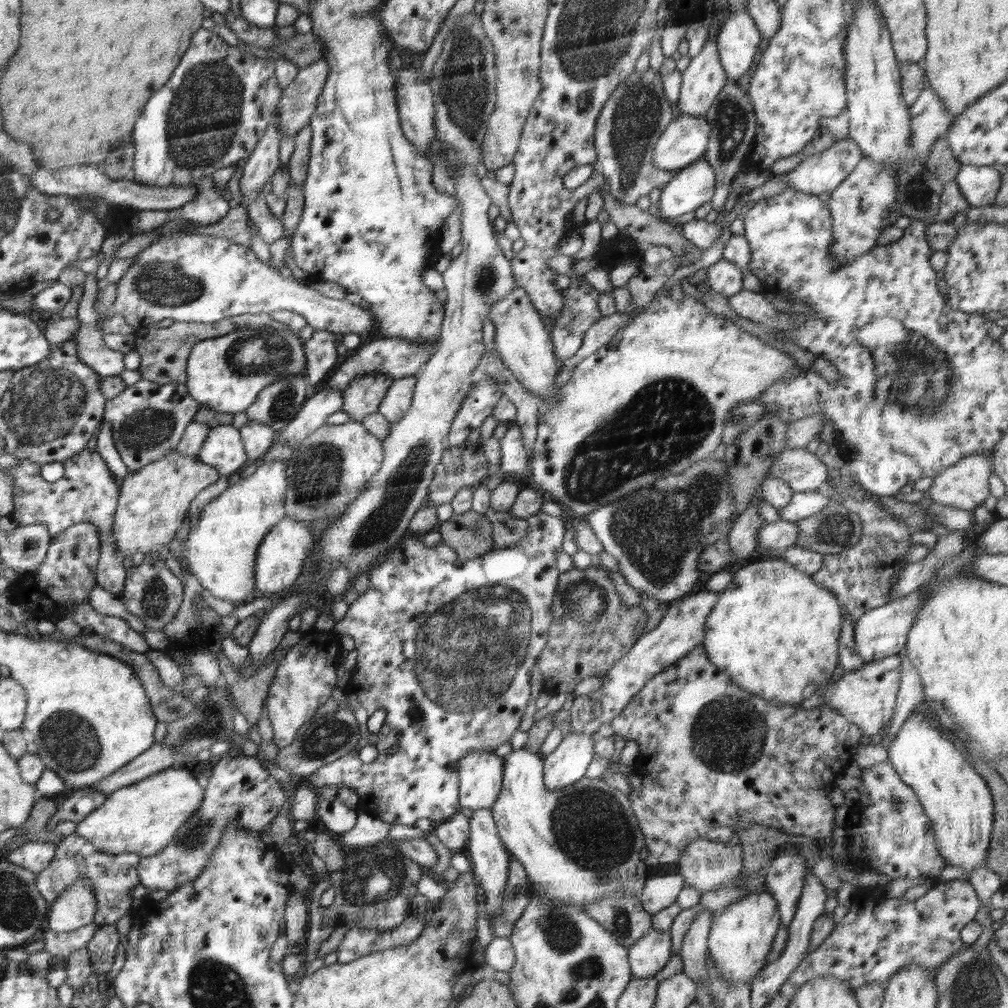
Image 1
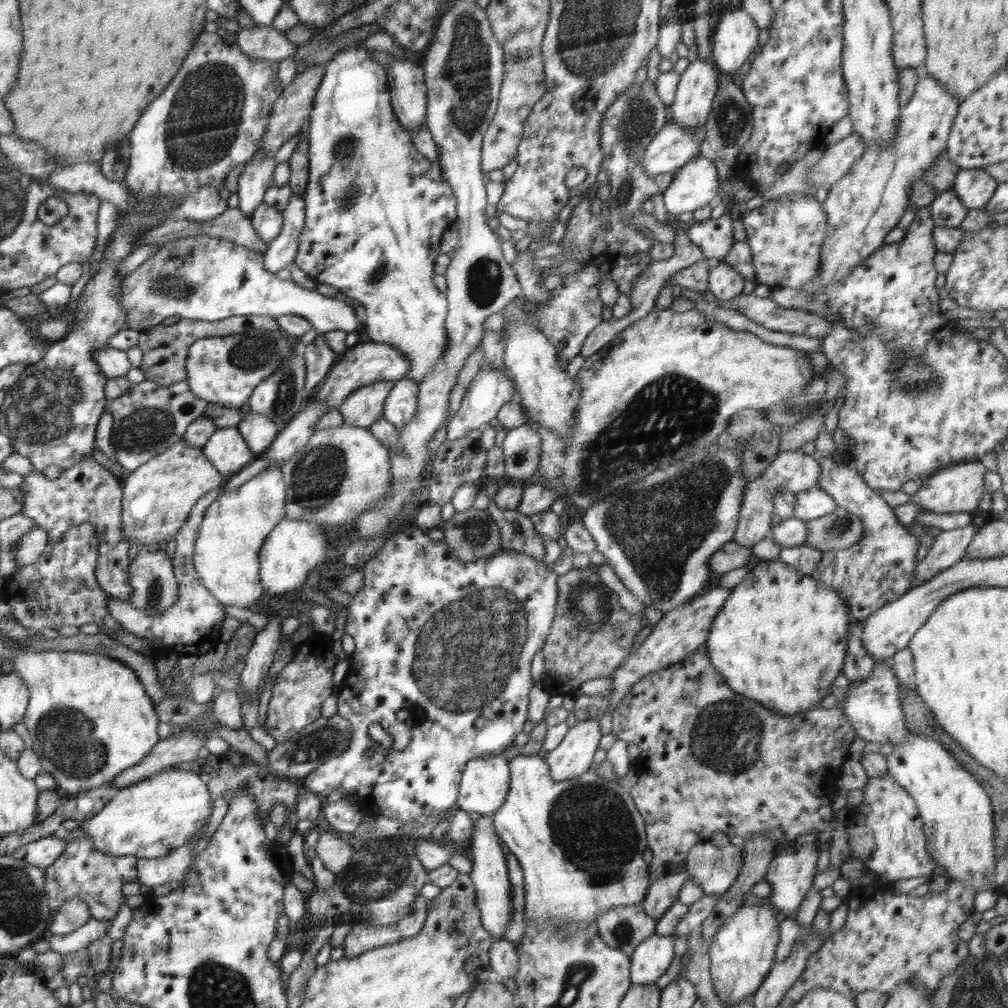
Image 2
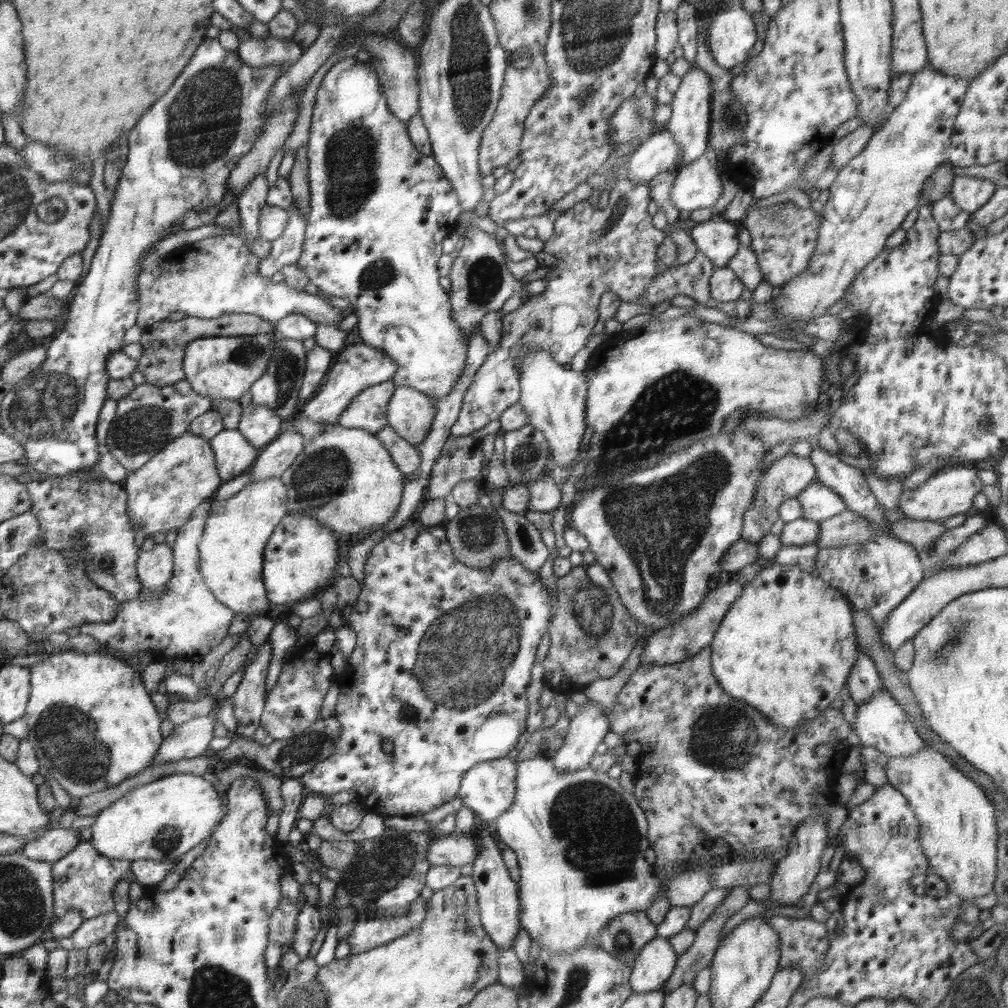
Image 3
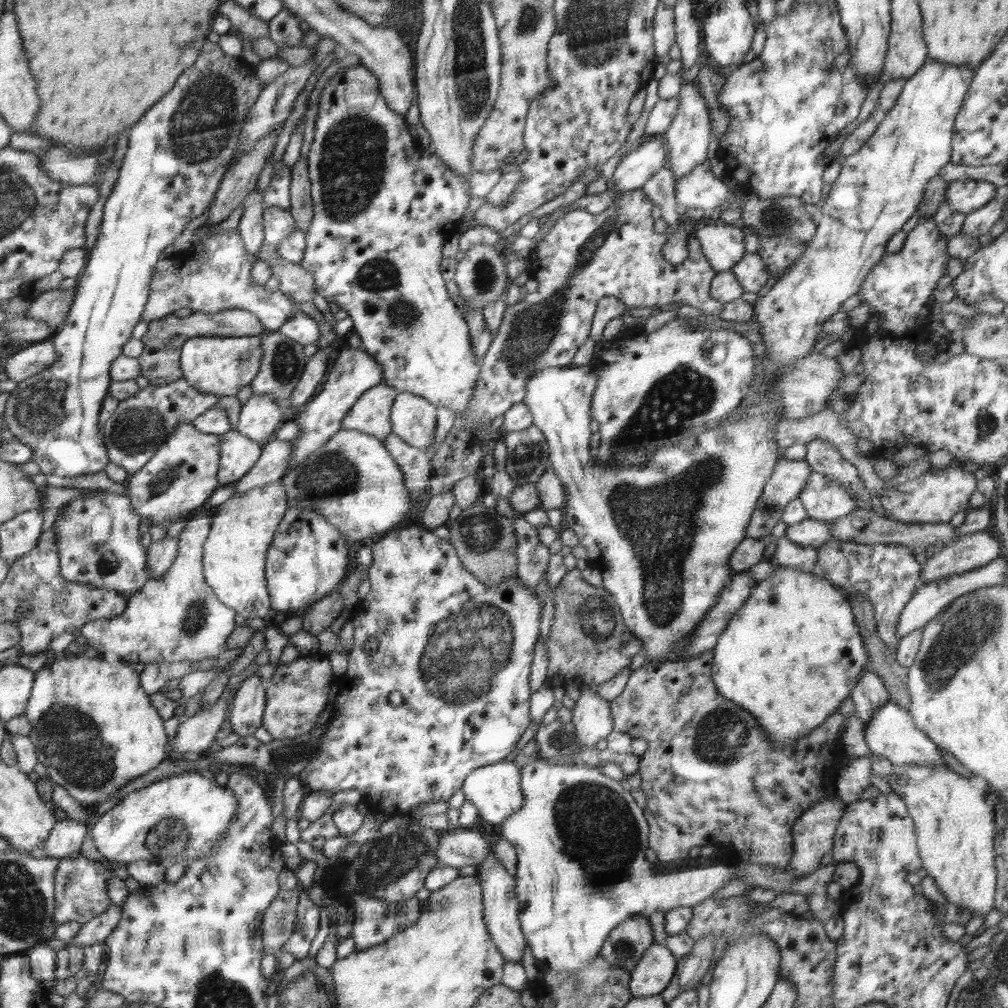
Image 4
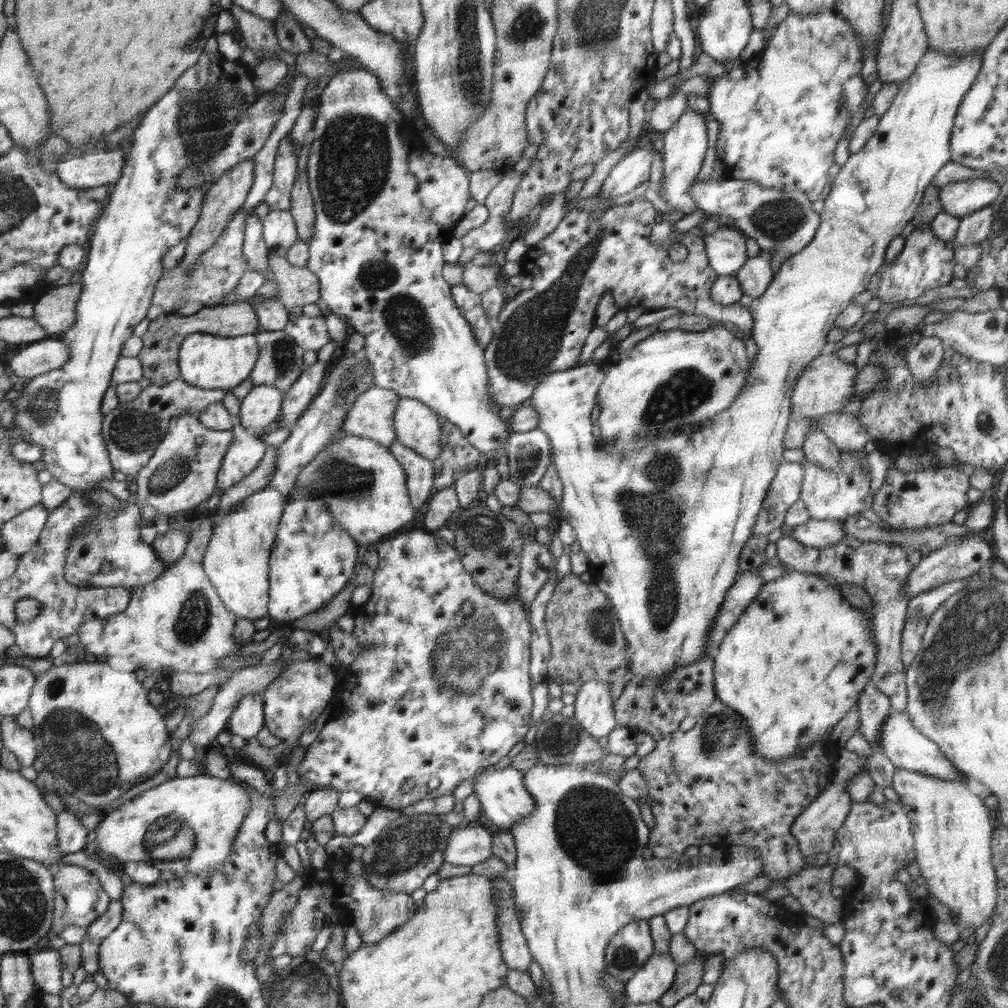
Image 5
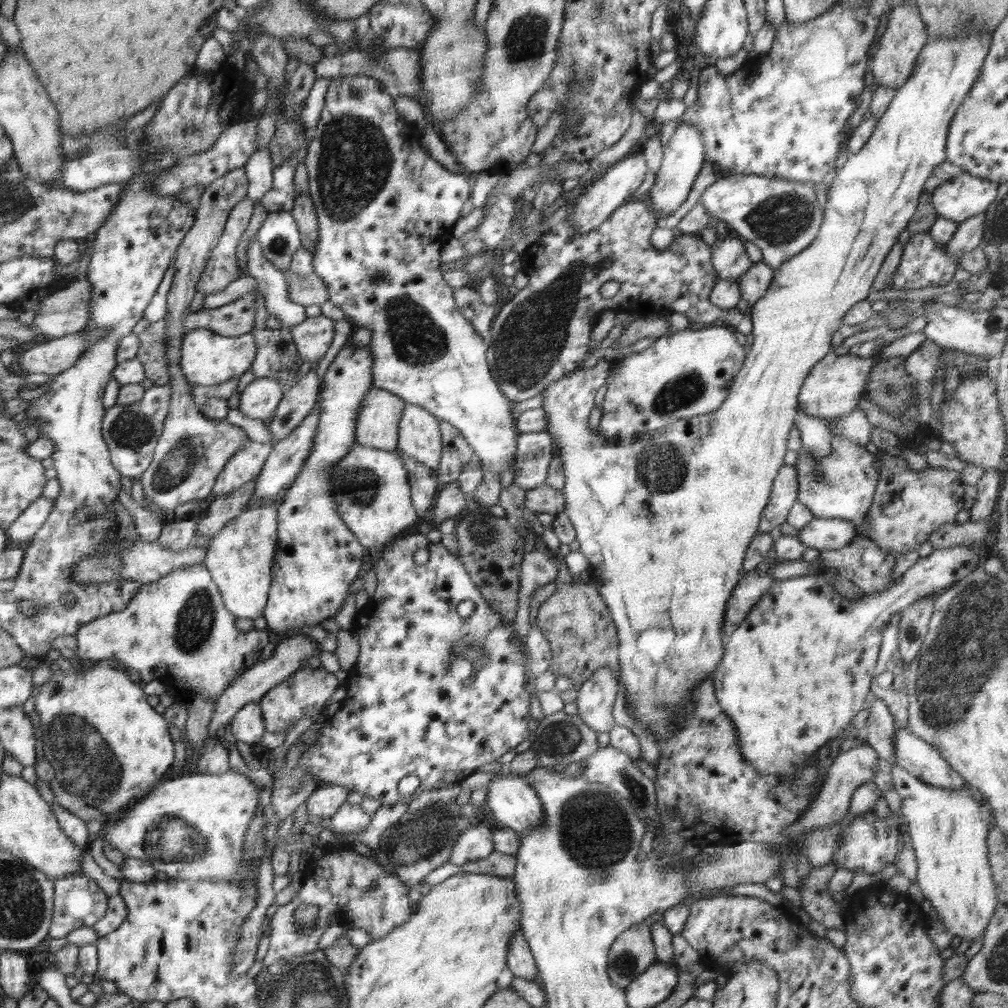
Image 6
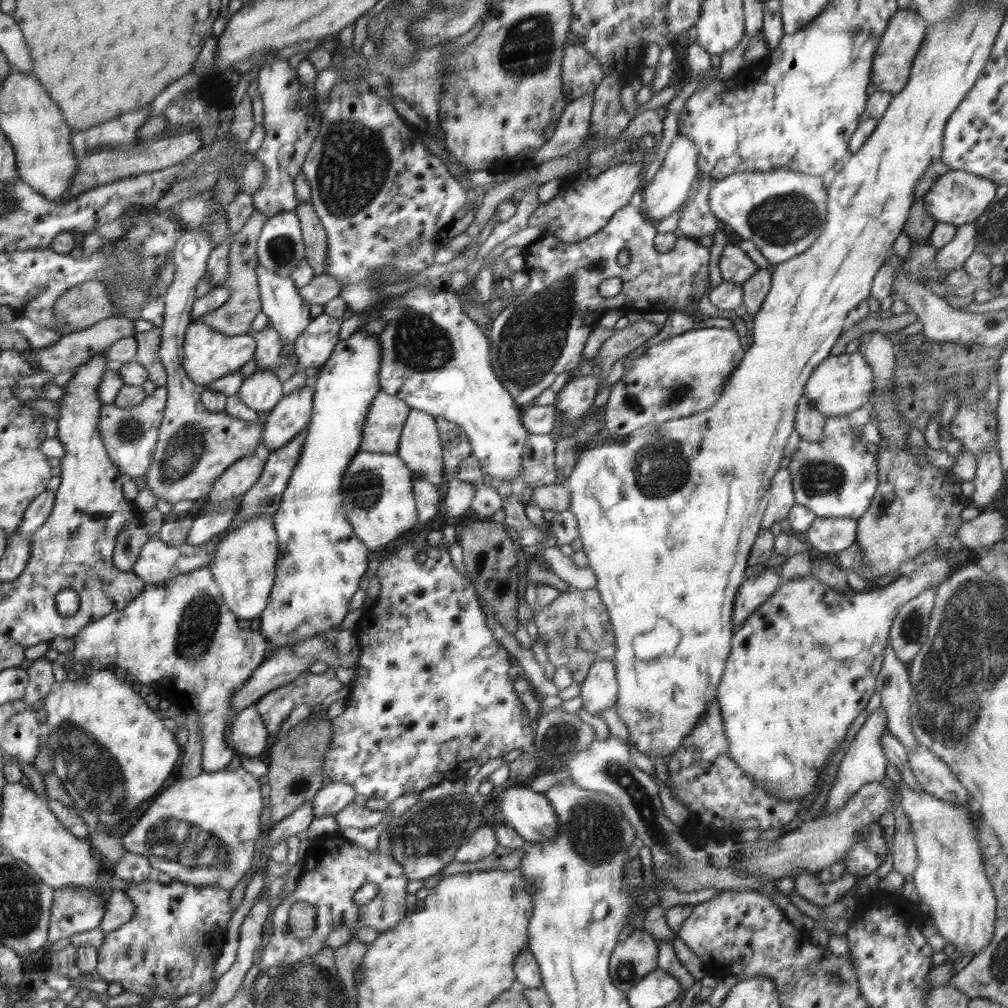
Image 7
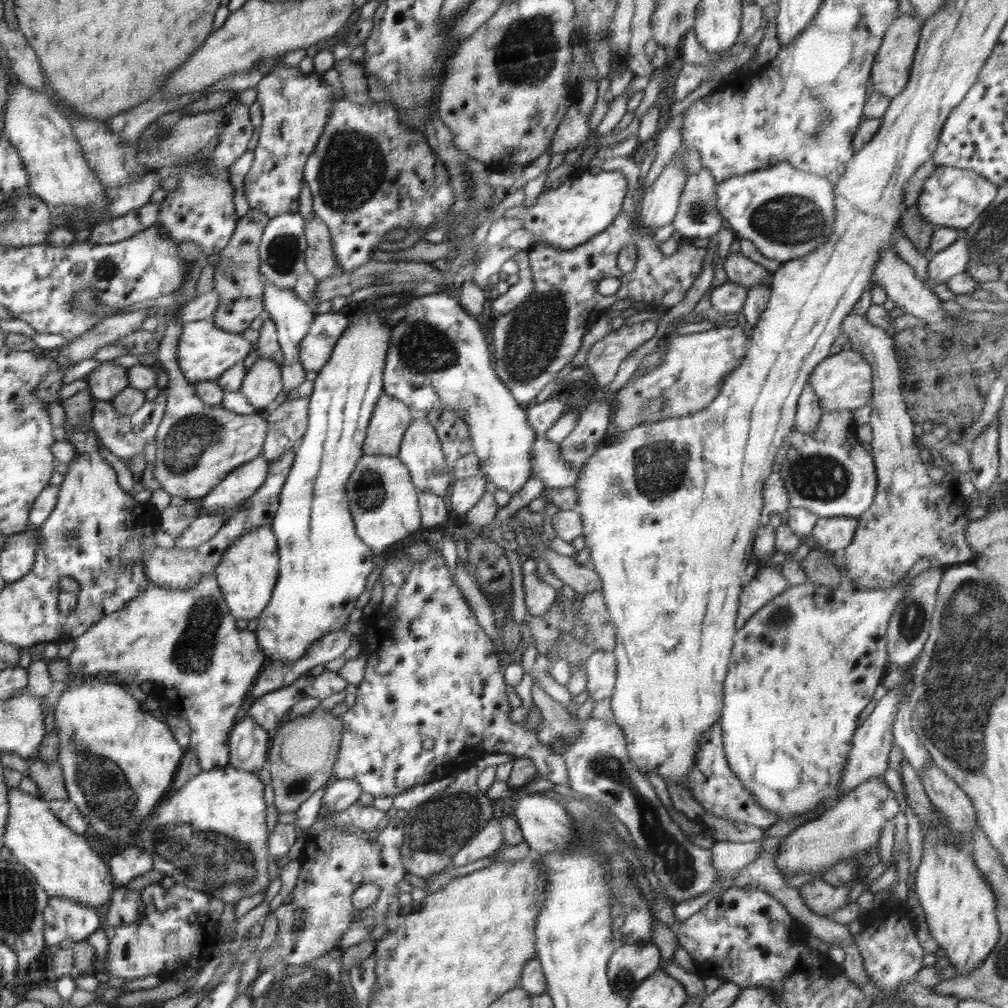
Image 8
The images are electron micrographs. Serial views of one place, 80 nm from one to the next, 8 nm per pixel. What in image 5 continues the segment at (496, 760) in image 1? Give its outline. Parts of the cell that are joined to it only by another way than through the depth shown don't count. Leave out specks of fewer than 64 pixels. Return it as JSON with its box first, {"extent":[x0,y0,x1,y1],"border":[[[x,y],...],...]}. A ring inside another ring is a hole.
{"extent":[473,762,535,829],"border":[[[509,762],[501,765],[486,767],[479,771],[480,776],[474,783],[473,793],[480,801],[485,815],[497,826],[510,829],[518,824],[525,816],[531,814],[535,807],[534,797],[526,790],[523,783],[525,773],[516,770]]]}

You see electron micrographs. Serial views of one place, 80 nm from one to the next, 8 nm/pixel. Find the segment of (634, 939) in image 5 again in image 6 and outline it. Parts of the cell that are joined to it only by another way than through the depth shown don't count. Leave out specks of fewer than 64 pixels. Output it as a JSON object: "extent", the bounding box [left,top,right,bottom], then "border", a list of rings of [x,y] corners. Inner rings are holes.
{"extent":[607,921,655,990],"border":[[[641,921],[632,924],[613,941],[607,958],[607,973],[613,985],[626,990],[655,961],[651,927]]]}

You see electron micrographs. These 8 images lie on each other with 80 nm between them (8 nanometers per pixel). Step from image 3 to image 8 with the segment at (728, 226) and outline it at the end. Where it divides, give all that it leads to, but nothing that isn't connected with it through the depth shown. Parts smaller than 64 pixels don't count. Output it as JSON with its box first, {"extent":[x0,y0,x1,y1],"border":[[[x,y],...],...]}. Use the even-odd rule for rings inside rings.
{"extent":[724,252,772,288],"border":[[[729,252],[724,262],[724,270],[727,274],[727,280],[733,283],[738,283],[739,285],[750,288],[751,286],[756,286],[761,284],[761,282],[770,282],[771,287],[771,275],[772,273],[759,264],[756,264],[753,260],[746,258],[740,252]]]}

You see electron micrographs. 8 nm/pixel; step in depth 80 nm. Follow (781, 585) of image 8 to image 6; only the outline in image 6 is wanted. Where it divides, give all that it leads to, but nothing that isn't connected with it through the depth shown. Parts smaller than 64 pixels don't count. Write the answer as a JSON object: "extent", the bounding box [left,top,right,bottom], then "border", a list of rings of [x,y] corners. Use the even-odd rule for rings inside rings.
{"extent":[722,571,775,638],"border":[[[756,571],[742,573],[738,585],[732,590],[728,601],[724,621],[722,621],[722,636],[728,638],[744,623],[744,619],[755,604],[762,599],[764,593],[774,585],[775,580],[770,575],[760,575]]]}

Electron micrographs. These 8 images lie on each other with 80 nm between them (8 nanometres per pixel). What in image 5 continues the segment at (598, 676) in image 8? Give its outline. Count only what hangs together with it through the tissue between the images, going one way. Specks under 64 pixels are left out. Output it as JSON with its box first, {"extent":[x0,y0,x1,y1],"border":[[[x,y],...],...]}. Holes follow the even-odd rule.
{"extent":[574,680,616,739],"border":[[[589,680],[580,687],[574,701],[575,723],[593,739],[608,736],[616,728],[615,701],[610,696],[610,683]]]}

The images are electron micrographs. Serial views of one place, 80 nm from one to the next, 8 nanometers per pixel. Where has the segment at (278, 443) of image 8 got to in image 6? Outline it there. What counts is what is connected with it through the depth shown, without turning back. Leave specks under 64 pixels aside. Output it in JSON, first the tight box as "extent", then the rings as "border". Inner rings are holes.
{"extent":[266,371,322,441],"border":[[[309,371],[300,381],[294,382],[287,389],[283,397],[280,399],[278,406],[276,407],[274,416],[266,423],[266,428],[270,434],[275,436],[275,439],[280,441],[284,440],[291,434],[299,425],[311,414],[314,410],[314,406],[317,404],[320,390],[322,386],[322,379],[316,375],[316,371]]]}

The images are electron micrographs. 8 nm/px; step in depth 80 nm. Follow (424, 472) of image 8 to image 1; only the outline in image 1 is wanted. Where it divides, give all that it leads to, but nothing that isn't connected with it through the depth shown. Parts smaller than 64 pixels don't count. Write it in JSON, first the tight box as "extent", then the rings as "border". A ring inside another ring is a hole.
{"extent":[379,375,417,422],"border":[[[417,375],[394,379],[379,406],[379,413],[388,422],[400,420],[410,408]]]}

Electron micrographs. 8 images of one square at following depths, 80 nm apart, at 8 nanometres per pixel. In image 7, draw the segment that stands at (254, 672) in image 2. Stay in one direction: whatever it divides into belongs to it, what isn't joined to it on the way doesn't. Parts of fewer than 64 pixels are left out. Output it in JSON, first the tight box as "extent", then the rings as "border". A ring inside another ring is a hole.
{"extent":[229,705,269,756],"border":[[[255,705],[236,713],[229,729],[229,739],[232,740],[236,756],[259,756],[266,748],[269,730],[264,726],[263,720]]]}

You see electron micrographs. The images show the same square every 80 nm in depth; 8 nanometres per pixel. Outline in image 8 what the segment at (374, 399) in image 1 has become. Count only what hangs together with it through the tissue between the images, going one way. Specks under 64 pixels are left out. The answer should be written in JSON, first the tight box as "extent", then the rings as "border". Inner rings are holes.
{"extent":[363,393,412,456],"border":[[[386,393],[374,407],[363,444],[363,454],[397,456],[412,419],[411,408]]]}

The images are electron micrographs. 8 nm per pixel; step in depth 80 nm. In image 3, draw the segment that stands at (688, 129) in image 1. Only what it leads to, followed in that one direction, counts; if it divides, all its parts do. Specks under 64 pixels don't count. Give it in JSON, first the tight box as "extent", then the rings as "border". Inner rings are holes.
{"extent":[625,128,680,182],"border":[[[665,128],[650,136],[632,153],[625,164],[625,176],[633,182],[649,182],[660,172],[676,169],[680,159],[680,147]]]}

